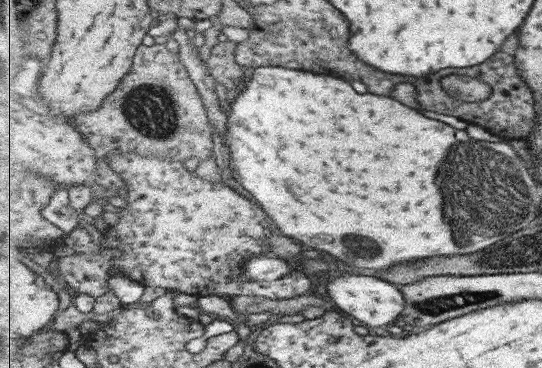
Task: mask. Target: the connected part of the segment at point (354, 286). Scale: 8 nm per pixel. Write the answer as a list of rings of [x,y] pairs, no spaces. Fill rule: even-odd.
[[[352,269],[349,273],[342,273],[327,283],[328,295],[337,307],[352,315],[359,322],[369,327],[387,328],[390,327],[407,310],[405,294],[399,290],[398,285],[388,282],[373,275],[361,275]]]

